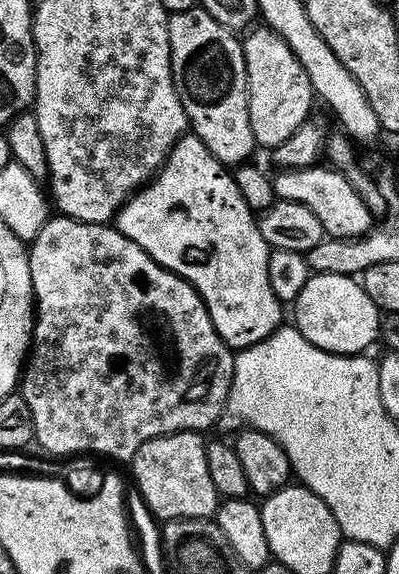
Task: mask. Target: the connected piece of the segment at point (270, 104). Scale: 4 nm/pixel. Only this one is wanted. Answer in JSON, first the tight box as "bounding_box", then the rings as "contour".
{"bounding_box":[242,24,313,148],"contour":[[[266,24],[248,29],[242,44],[249,88],[249,124],[253,124],[256,147],[274,148],[285,144],[285,140],[289,140],[289,136],[293,136],[293,132],[297,132],[297,128],[301,128],[301,124],[305,124],[305,120],[312,117],[313,91],[309,84],[309,76],[305,76],[305,68],[301,68],[301,60],[293,56],[293,48],[289,48],[289,44],[285,44],[279,33]]]}

